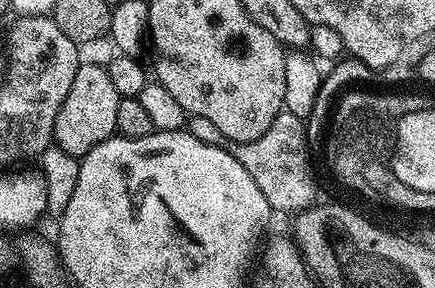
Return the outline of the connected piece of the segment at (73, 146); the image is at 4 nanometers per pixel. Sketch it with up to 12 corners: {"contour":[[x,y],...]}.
{"contour":[[82,61],[53,142],[75,159],[114,137],[121,94]]}

